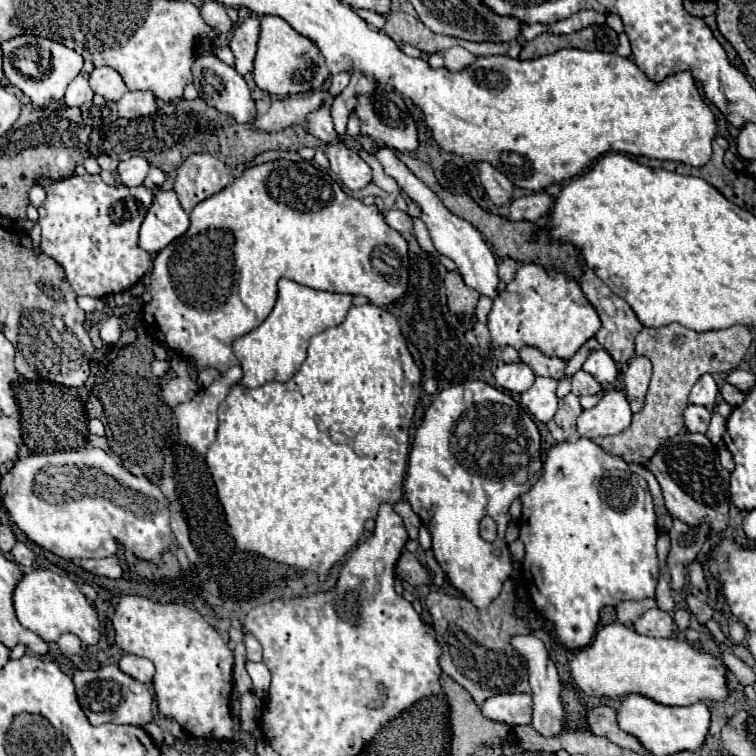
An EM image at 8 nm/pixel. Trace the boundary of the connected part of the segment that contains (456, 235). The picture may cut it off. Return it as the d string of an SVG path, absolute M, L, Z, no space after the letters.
M379 144L379 150L377 150L375 156L377 156L377 160L381 162L385 174L389 174L391 178L395 178L395 182L399 184L399 188L401 188L403 192L407 192L407 194L411 196L411 200L415 200L415 202L421 206L421 220L427 224L435 248L437 248L441 254L449 256L449 258L457 264L457 270L459 270L459 274L463 276L463 280L465 280L465 284L467 284L469 288L473 288L473 290L477 290L479 294L483 294L483 296L487 296L487 298L493 300L493 298L497 296L497 286L499 286L497 262L495 262L495 256L491 254L487 242L485 242L483 236L479 234L479 230L475 230L469 222L461 220L459 216L451 214L451 212L443 206L443 202L441 202L419 178L415 178L415 176L407 170L407 166L395 156L395 150L393 150L393 148L389 148L389 146L385 146L385 144Z

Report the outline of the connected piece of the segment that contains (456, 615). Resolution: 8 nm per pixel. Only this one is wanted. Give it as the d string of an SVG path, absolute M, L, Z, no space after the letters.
M505 584L503 592L483 610L475 608L465 598L455 598L443 592L431 592L425 600L425 606L433 616L437 642L443 648L443 654L439 658L441 670L449 674L457 684L461 684L477 704L483 704L485 698L491 698L495 694L531 694L529 682L525 678L527 664L509 644L511 636L531 632L521 618L513 616L515 596L511 584Z

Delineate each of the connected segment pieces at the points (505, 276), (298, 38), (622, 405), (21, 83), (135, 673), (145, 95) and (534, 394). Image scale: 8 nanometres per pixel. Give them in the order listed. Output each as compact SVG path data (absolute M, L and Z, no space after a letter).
M505 258L501 264L499 264L499 278L503 280L503 282L511 282L513 280L513 276L515 276L515 272L517 272L517 262L515 260L511 260L511 258Z
M279 16L261 18L255 68L253 68L253 80L261 90L277 96L291 96L291 94L321 88L327 76L329 76L329 70L327 70L325 58L307 36L301 36L299 32L295 32Z
M607 390L603 392L597 406L583 410L577 420L579 436L583 438L603 438L609 434L619 434L631 424L631 408L625 392Z
M19 36L3 42L1 48L3 48L3 70L7 80L23 94L27 94L31 98L31 104L39 108L45 108L53 102L61 102L65 88L81 72L83 66L83 58L75 50L37 36Z
M123 654L123 658L119 660L119 668L125 674L133 676L135 680L141 680L143 684L149 684L155 674L155 666L151 660L141 658L141 656L133 656L133 654Z
M149 90L125 92L125 96L117 102L117 110L119 110L121 118L151 116L157 110L157 100Z
M535 378L535 384L521 394L523 406L539 420L539 422L549 422L555 412L557 412L557 380L555 378Z

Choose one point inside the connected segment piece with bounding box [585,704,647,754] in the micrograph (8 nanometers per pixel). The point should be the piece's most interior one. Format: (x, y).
(601, 719)

